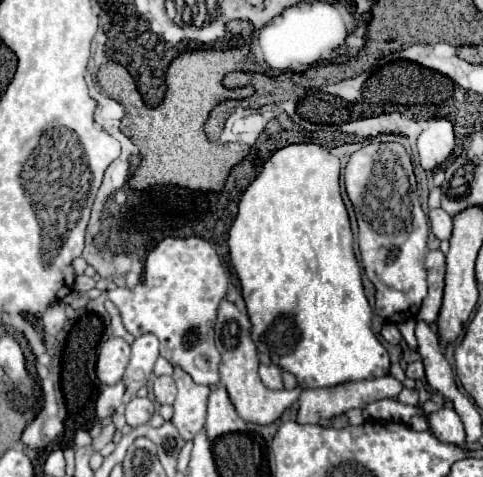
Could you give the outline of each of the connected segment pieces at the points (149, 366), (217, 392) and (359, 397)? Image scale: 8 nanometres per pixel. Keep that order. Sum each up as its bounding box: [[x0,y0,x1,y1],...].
[[123,334,159,402],[205,386,247,442],[297,374,403,424]]

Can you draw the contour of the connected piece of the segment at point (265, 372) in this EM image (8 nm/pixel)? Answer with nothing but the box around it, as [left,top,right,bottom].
[259,364,283,390]

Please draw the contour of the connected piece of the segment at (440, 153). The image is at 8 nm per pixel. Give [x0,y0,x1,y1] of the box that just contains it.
[417,124,455,170]

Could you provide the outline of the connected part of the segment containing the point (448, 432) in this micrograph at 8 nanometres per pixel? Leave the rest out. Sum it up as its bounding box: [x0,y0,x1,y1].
[429,408,465,446]

